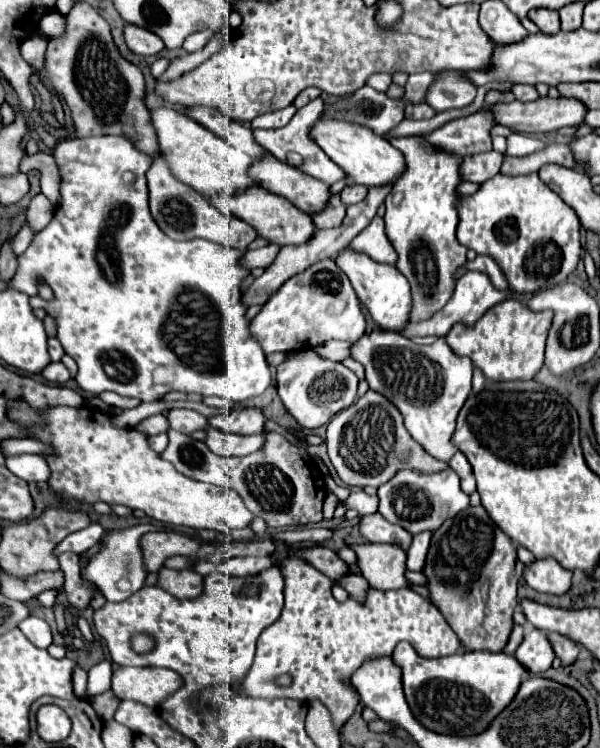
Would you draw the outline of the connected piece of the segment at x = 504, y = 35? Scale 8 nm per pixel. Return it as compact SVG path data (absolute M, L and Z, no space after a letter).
M500 1L482 3L478 21L494 43L516 43L528 35L518 17Z

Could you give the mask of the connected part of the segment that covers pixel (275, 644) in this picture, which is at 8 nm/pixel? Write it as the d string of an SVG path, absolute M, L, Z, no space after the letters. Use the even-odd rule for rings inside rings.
M298 557L284 559L282 575L284 575L284 597L286 597L282 615L272 627L264 629L262 635L258 637L254 663L242 683L244 693L250 697L298 697L300 701L318 699L332 713L334 725L342 731L342 727L354 715L360 701L358 691L354 689L350 677L368 657L390 655L398 641L408 641L424 657L452 655L462 647L460 641L456 639L456 633L444 621L440 611L412 589L388 589L388 591L368 589L368 597L364 599L364 603L358 603L352 597L340 603L330 593L332 581ZM284 673L292 677L292 683L282 687L276 683L276 677Z

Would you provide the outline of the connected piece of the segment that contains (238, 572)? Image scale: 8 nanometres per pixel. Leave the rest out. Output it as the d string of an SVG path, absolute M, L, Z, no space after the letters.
M232 557L232 559L216 565L216 571L234 575L234 577L248 577L248 575L262 573L268 567L272 567L270 557Z

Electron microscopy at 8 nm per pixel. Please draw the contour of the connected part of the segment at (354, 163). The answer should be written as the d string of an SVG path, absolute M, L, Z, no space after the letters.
M318 119L312 127L312 139L324 149L324 153L344 169L346 177L350 177L356 185L364 187L378 187L378 185L394 185L402 173L406 171L406 161L398 149L394 149L384 137L378 137L368 127L346 123L346 121L332 121L332 119Z

